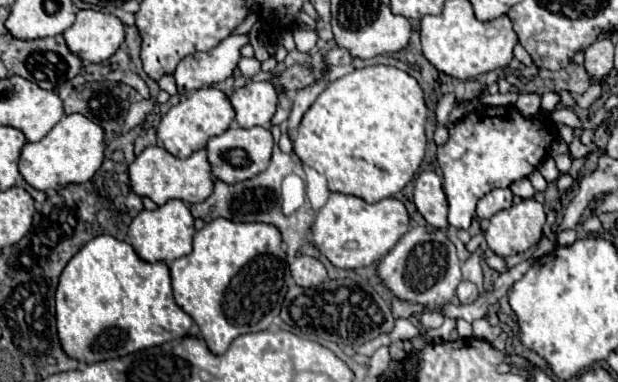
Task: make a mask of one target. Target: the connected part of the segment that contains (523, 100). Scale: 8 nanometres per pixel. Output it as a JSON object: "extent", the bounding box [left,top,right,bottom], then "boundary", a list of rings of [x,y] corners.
{"extent":[515,93,541,117],"boundary":[[[521,93],[515,107],[525,115],[525,117],[533,117],[539,113],[539,101],[541,95],[539,93]]]}

